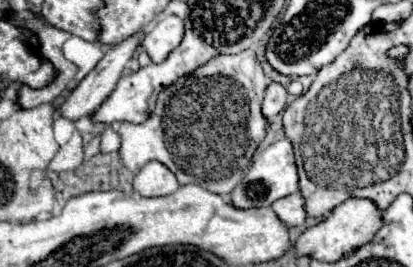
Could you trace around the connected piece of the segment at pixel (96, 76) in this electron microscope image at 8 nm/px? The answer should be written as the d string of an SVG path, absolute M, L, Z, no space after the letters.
M142 32L108 48L96 68L70 92L66 102L60 106L60 112L70 120L90 116L116 88L116 82L122 76L128 60L134 56L140 38Z

